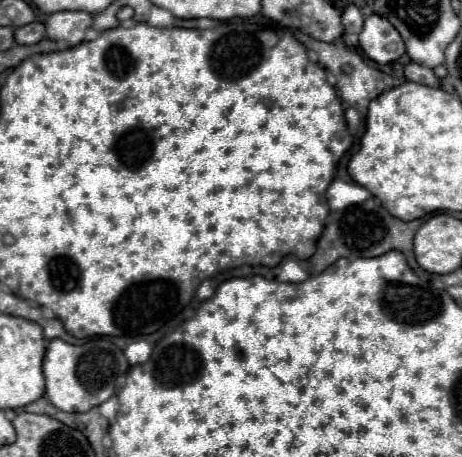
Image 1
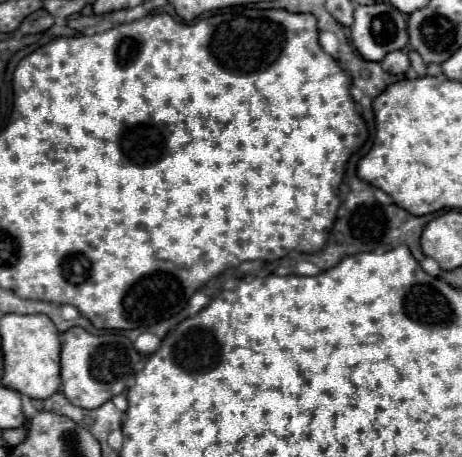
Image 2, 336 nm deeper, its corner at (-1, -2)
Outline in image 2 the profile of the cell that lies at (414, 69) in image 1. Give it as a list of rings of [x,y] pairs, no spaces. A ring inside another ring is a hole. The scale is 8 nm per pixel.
[[[395,50],[395,52],[389,52],[383,60],[381,60],[381,68],[389,74],[405,74],[409,70],[409,58],[405,52],[401,50]]]

